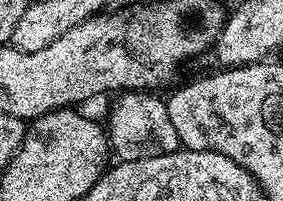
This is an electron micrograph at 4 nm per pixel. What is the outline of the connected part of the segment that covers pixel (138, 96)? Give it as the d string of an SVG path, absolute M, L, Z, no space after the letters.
M125 90L116 97L113 109L109 112L107 135L112 155L118 161L135 162L145 158L155 158L171 154L182 147L175 125L167 114L165 100L149 90Z

